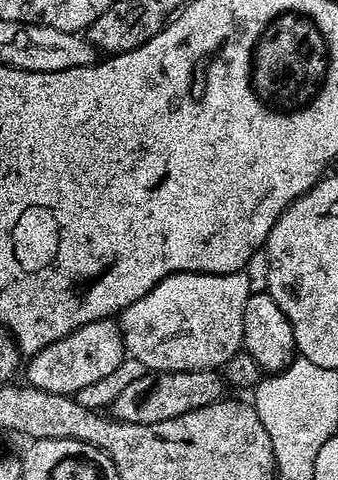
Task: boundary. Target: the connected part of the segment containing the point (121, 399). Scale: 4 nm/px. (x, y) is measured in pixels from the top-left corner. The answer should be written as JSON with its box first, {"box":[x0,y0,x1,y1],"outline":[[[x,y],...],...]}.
{"box":[112,370,224,425],"outline":[[[217,370],[213,371],[155,371],[140,377],[140,381],[132,381],[116,397],[112,408],[113,418],[123,423],[136,425],[152,425],[156,421],[172,421],[172,417],[180,417],[180,413],[188,413],[192,409],[200,409],[204,405],[212,405],[223,398],[224,380]]]}

